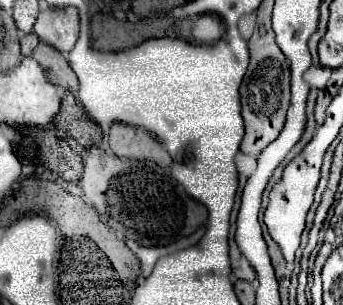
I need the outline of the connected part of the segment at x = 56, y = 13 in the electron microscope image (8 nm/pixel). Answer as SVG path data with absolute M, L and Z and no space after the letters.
M48 8L40 12L34 32L42 42L54 46L62 54L68 54L74 48L80 32L78 8Z

